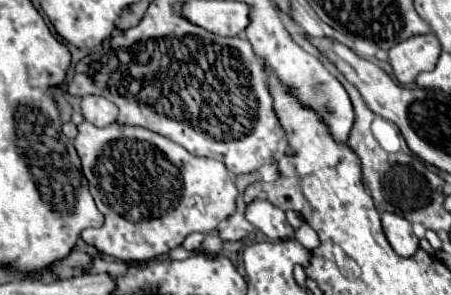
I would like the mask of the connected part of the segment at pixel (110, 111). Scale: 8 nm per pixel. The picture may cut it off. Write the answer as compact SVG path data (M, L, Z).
M85 96L81 100L81 112L95 126L109 126L117 118L117 106L101 96Z

